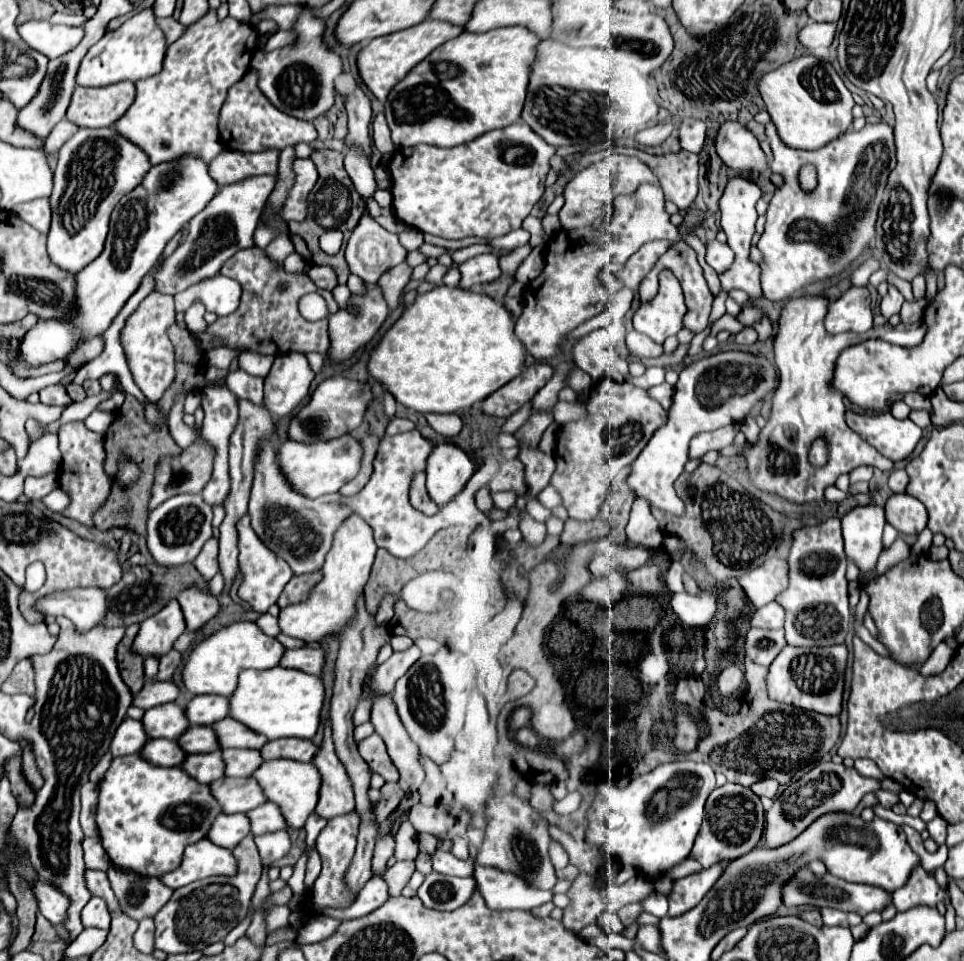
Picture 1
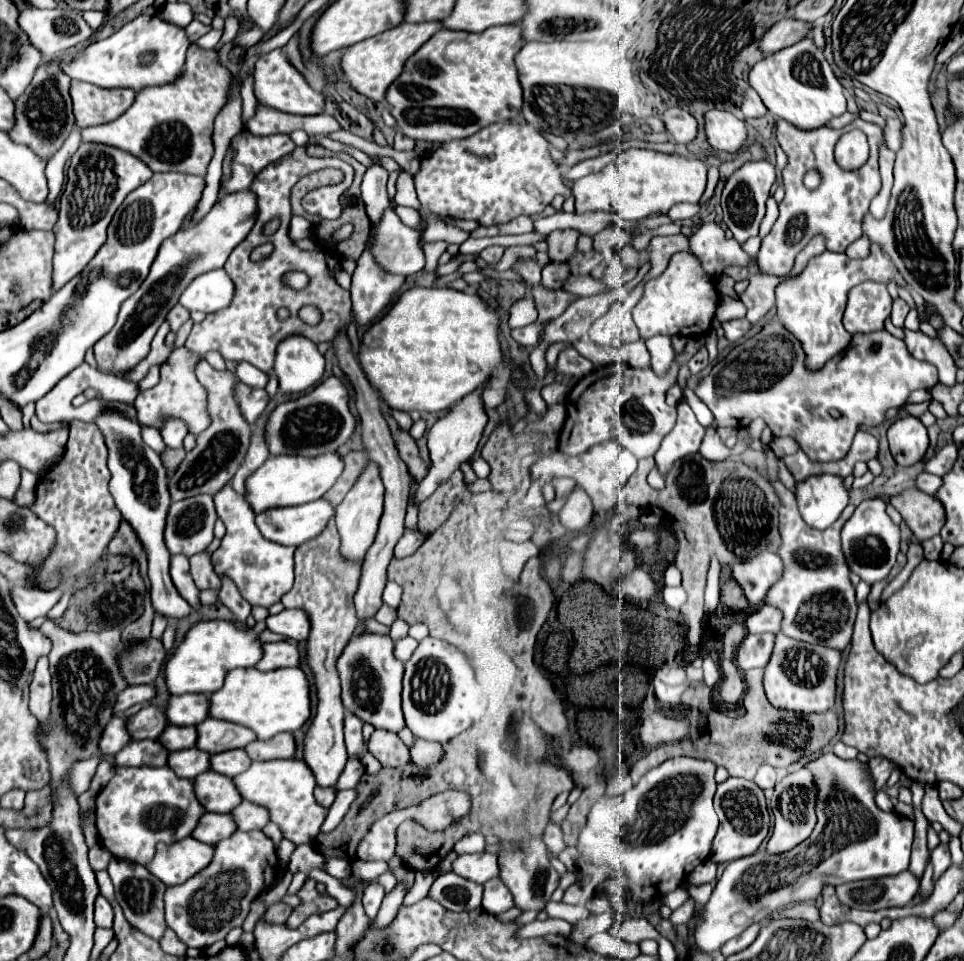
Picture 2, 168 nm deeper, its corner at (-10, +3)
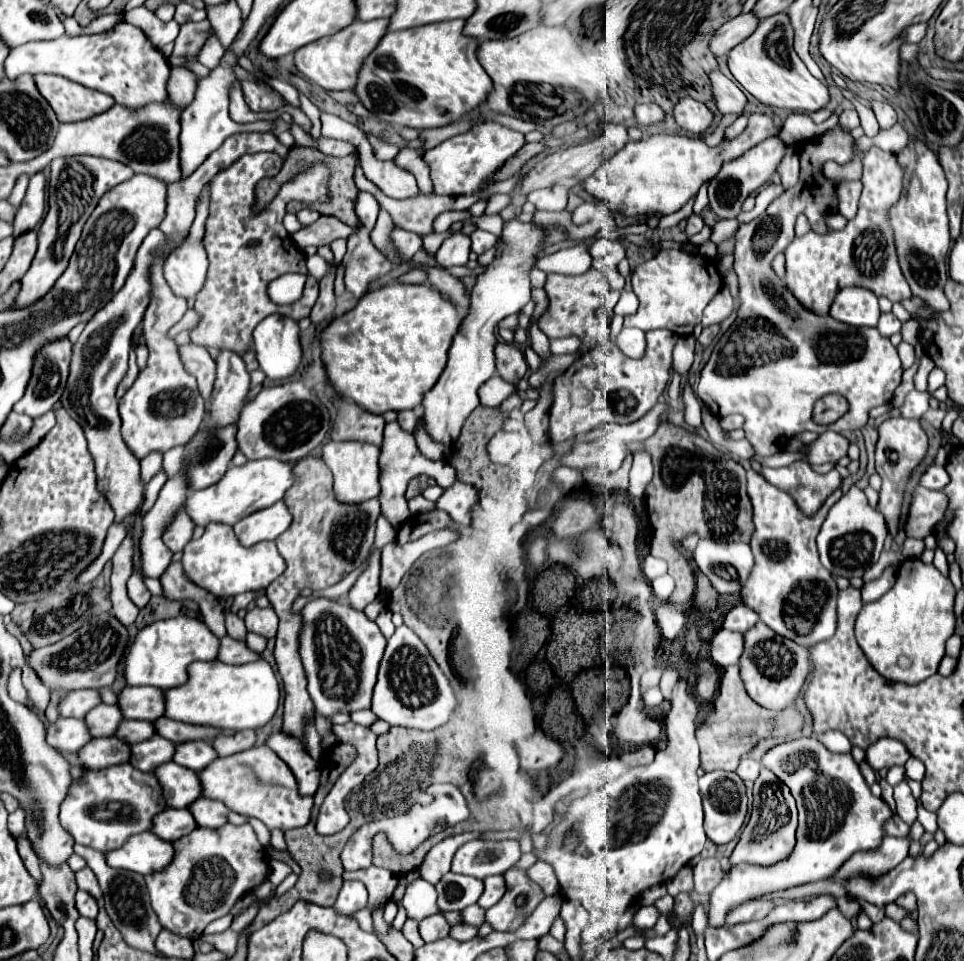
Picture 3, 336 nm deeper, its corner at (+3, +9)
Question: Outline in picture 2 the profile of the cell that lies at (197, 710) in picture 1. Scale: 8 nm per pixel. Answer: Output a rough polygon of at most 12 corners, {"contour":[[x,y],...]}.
{"contour":[[205,694],[171,696],[171,724],[197,726],[207,720]]}

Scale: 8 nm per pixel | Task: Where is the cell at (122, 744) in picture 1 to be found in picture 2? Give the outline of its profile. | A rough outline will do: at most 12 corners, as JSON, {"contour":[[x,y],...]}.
{"contour":[[117,714],[103,730],[101,754],[115,752],[131,742],[127,718]]}

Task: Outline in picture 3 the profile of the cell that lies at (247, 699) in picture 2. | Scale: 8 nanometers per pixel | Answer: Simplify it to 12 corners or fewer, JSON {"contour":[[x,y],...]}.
{"contour":[[266,660],[192,662],[164,690],[166,718],[264,726],[280,684]]}

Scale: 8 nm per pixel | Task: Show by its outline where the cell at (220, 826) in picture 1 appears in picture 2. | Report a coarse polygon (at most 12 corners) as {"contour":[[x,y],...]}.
{"contour":[[207,812],[193,838],[219,844],[235,834],[231,814]]}

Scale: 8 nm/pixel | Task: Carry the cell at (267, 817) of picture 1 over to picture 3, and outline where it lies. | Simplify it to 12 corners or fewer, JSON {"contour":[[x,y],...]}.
{"contour":[[198,798],[188,806],[198,826],[226,824],[222,802]]}

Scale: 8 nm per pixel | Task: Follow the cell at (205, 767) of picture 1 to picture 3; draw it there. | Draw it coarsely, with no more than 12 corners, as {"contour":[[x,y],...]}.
{"contour":[[154,736],[130,746],[130,764],[142,772],[170,762],[174,742]]}

